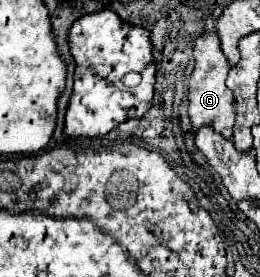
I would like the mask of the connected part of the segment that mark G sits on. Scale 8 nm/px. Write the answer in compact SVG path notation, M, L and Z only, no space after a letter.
M209 32L209 34L201 34L195 40L195 70L189 78L189 116L191 116L191 124L193 130L211 124L219 134L223 134L225 138L233 136L233 122L235 122L235 98L231 94L231 90L225 86L227 80L227 72L231 70L227 56L221 50L221 42L217 38L217 32Z

